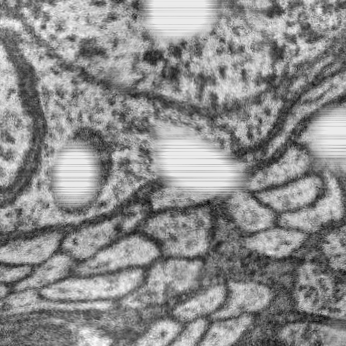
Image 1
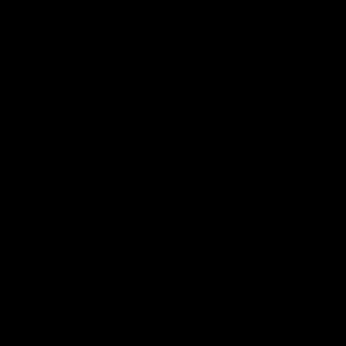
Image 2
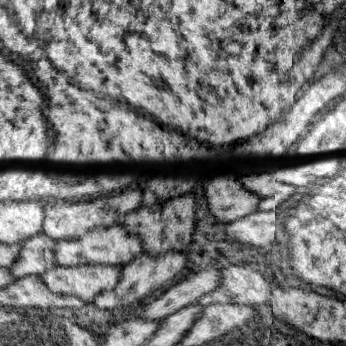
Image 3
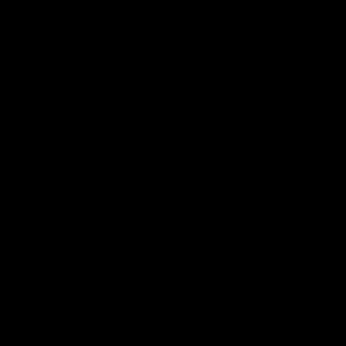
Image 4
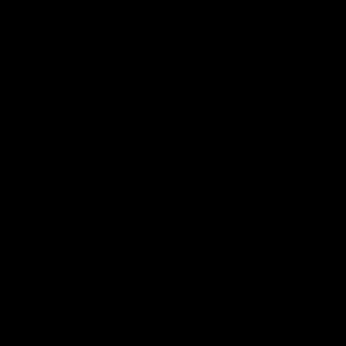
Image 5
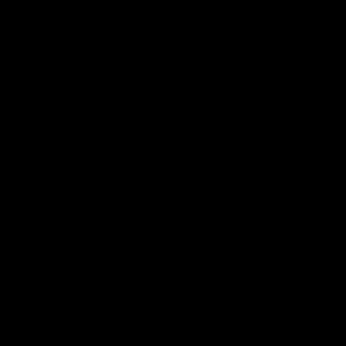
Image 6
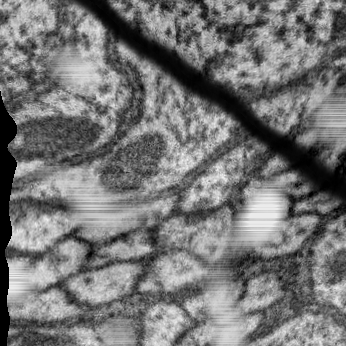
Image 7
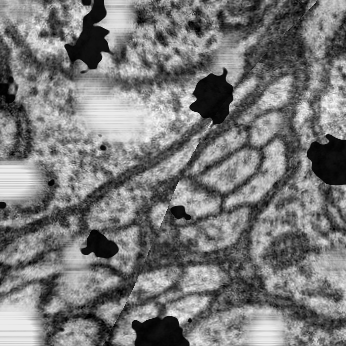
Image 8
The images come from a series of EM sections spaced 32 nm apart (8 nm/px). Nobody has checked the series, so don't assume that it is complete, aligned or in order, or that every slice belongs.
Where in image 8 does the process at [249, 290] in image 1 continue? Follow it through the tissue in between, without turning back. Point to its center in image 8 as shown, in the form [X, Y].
[202, 278]

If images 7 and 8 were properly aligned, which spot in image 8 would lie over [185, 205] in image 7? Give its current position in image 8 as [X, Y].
[96, 222]

